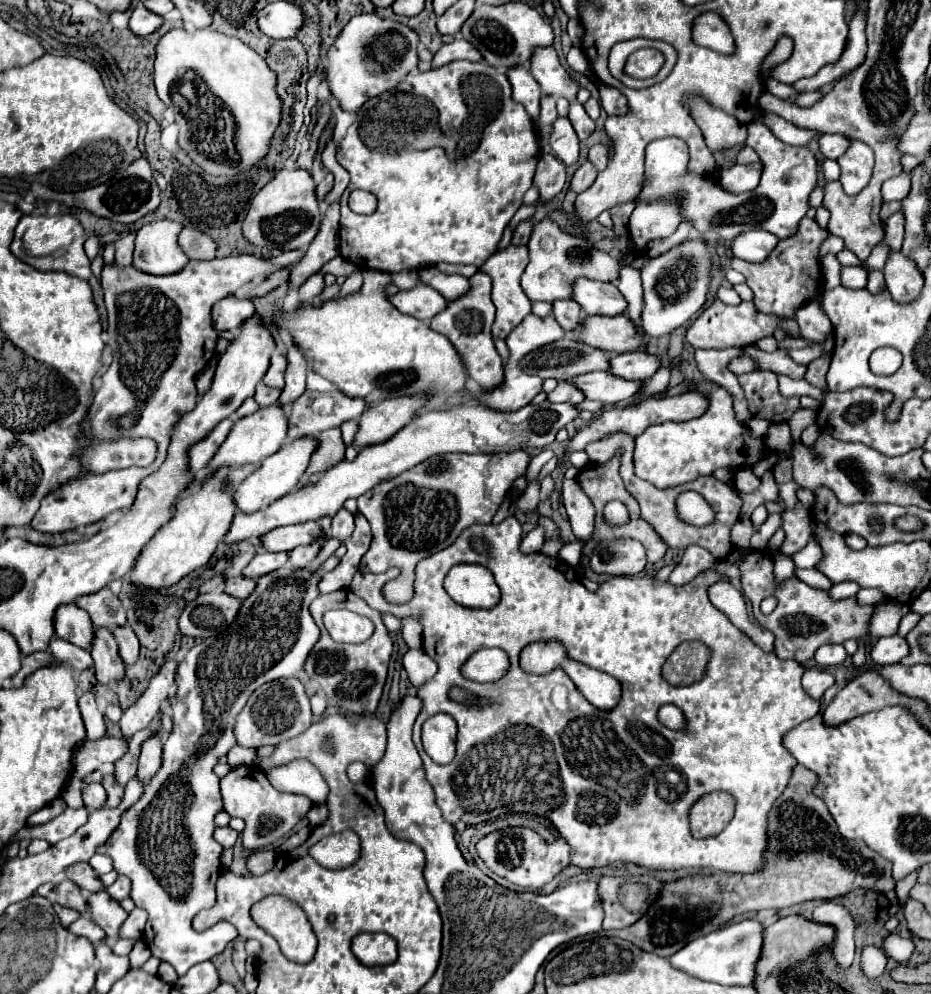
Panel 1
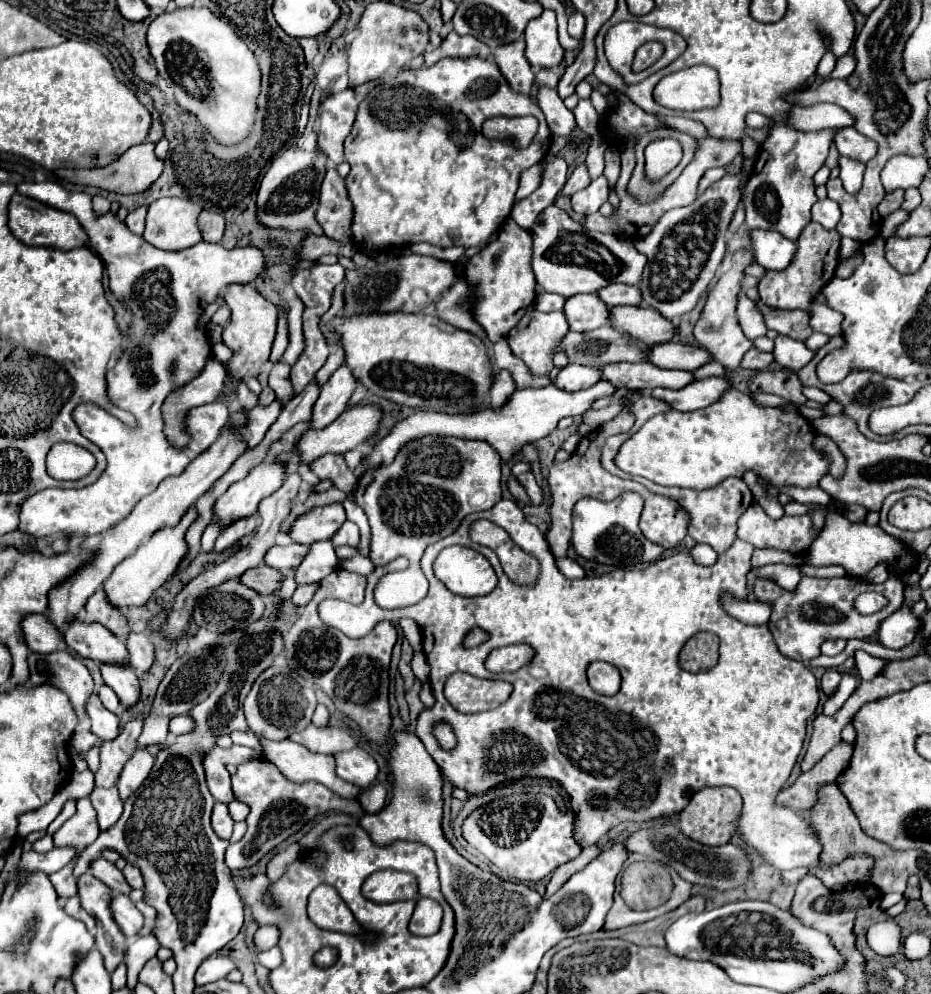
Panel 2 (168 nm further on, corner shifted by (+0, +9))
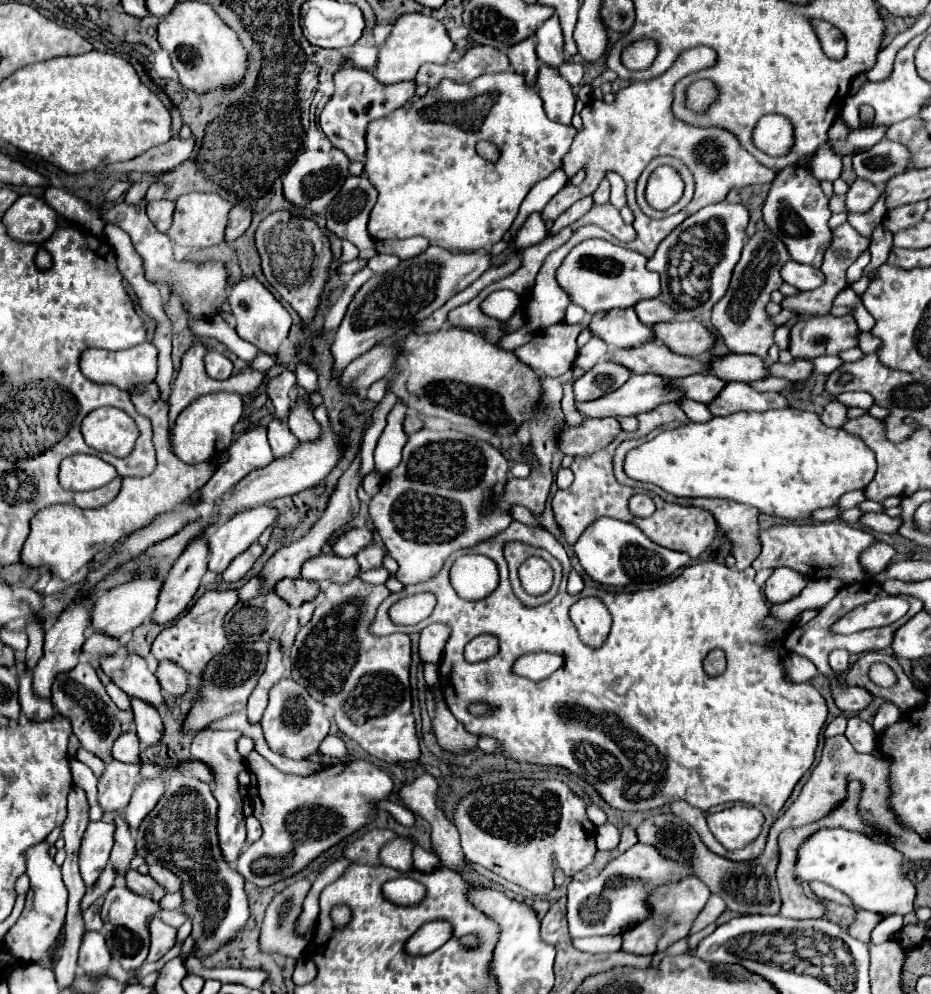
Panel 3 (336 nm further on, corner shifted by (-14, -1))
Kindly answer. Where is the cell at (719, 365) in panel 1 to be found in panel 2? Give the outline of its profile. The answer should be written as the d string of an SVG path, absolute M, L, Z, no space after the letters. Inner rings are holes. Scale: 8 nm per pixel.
M742 248L742 250L736 250L732 254L732 268L728 272L724 272L718 282L710 288L708 292L708 300L702 308L702 314L700 314L700 320L694 328L694 336L698 340L700 346L704 346L712 358L720 364L724 364L728 370L736 370L742 362L742 356L752 348L752 340L748 340L742 332L742 328L738 326L738 316L736 316L736 302L738 302L738 294L742 290L742 278L744 278L744 268L754 264L754 254L752 254L752 248Z

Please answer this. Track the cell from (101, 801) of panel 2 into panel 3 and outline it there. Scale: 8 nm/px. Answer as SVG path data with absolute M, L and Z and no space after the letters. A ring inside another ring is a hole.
M116 816L114 826L116 826L116 832L114 832L114 848L112 848L110 862L116 866L118 876L124 876L134 856L134 838L132 838L130 826L126 826L124 816Z

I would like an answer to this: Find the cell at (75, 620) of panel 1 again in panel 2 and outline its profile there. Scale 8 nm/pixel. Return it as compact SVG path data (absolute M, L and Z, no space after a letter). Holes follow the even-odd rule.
M76 620L64 632L64 640L68 648L82 658L90 658L100 664L128 664L126 646L114 634L108 634L104 626L88 626Z

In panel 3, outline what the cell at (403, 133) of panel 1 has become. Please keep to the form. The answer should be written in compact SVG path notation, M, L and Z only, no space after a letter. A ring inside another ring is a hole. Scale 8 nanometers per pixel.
M516 72L484 74L470 84L442 80L438 88L430 88L424 96L414 96L414 100L396 108L390 116L374 120L366 132L368 150L364 174L378 190L378 202L368 222L370 238L378 242L422 236L430 246L440 246L454 254L478 252L492 246L510 230L532 184L562 166L562 158L574 136L574 126L548 120L538 92L526 86L524 76ZM480 140L498 146L500 158L496 162L476 154L476 144Z

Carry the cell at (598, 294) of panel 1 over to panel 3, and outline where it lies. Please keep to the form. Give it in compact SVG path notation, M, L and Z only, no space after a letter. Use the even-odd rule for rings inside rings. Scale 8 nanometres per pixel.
M660 298L640 300L640 304L634 304L634 312L646 326L652 326L656 322L670 322L674 318L674 310L662 304Z

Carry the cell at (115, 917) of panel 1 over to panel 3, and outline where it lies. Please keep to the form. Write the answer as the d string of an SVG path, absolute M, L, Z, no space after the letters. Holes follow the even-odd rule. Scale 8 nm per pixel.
M152 916L150 918L150 954L148 954L148 960L150 962L160 960L174 946L174 940L176 940L176 928L170 928L158 916Z

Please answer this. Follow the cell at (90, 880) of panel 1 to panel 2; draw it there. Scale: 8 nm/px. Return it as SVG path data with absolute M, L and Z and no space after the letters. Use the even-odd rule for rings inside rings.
M98 858L96 862L92 862L90 872L92 872L96 878L100 878L106 886L110 886L116 894L130 894L130 890L132 890L132 888L128 886L124 874L122 874L112 862L108 862L108 860L104 860L104 858Z

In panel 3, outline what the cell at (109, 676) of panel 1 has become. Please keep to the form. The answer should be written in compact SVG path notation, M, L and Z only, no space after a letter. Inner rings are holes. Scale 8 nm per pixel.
M132 700L132 712L136 722L136 732L142 746L150 746L162 736L162 718L156 708L150 708L144 700Z

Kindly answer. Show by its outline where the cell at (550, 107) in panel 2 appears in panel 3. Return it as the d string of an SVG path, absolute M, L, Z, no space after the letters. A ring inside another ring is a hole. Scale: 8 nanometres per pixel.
M542 66L538 72L538 92L544 102L544 110L550 120L570 126L574 116L576 96L572 94L572 86L558 74L558 70L550 66Z

